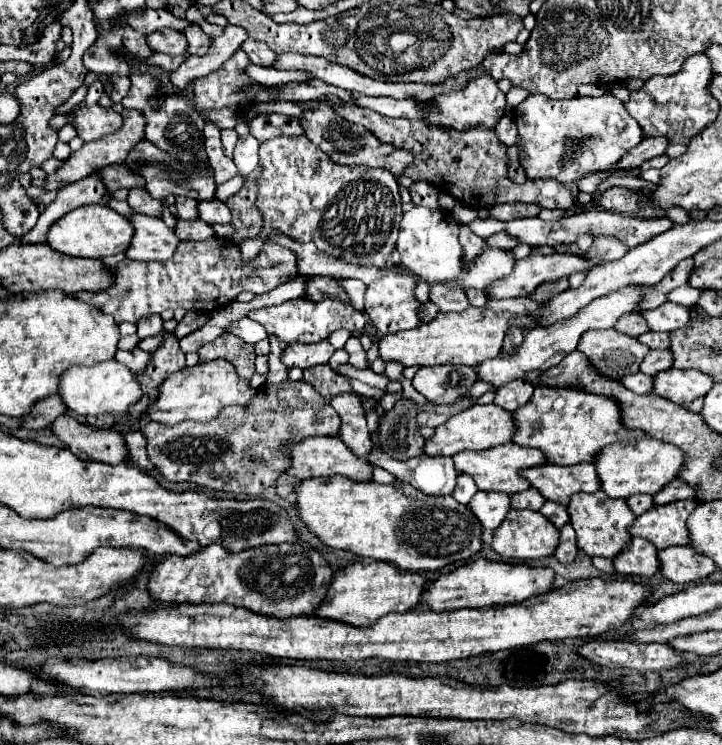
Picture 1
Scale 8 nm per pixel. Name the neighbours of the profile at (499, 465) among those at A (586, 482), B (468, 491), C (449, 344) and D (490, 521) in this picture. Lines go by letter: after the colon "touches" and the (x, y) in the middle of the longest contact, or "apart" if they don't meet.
A: touches (527, 468)
B: touches (471, 479)
C: apart
D: touches (494, 491)

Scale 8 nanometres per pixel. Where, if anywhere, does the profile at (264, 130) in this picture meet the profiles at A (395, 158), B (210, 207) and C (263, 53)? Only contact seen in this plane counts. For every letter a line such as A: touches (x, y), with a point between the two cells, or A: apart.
A: touches (301, 125)
B: apart
C: apart

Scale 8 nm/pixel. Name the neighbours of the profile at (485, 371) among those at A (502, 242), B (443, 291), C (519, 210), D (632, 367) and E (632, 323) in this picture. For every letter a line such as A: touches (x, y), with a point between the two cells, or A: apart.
A: apart
B: apart
C: apart
D: touches (589, 330)
E: touches (622, 316)

